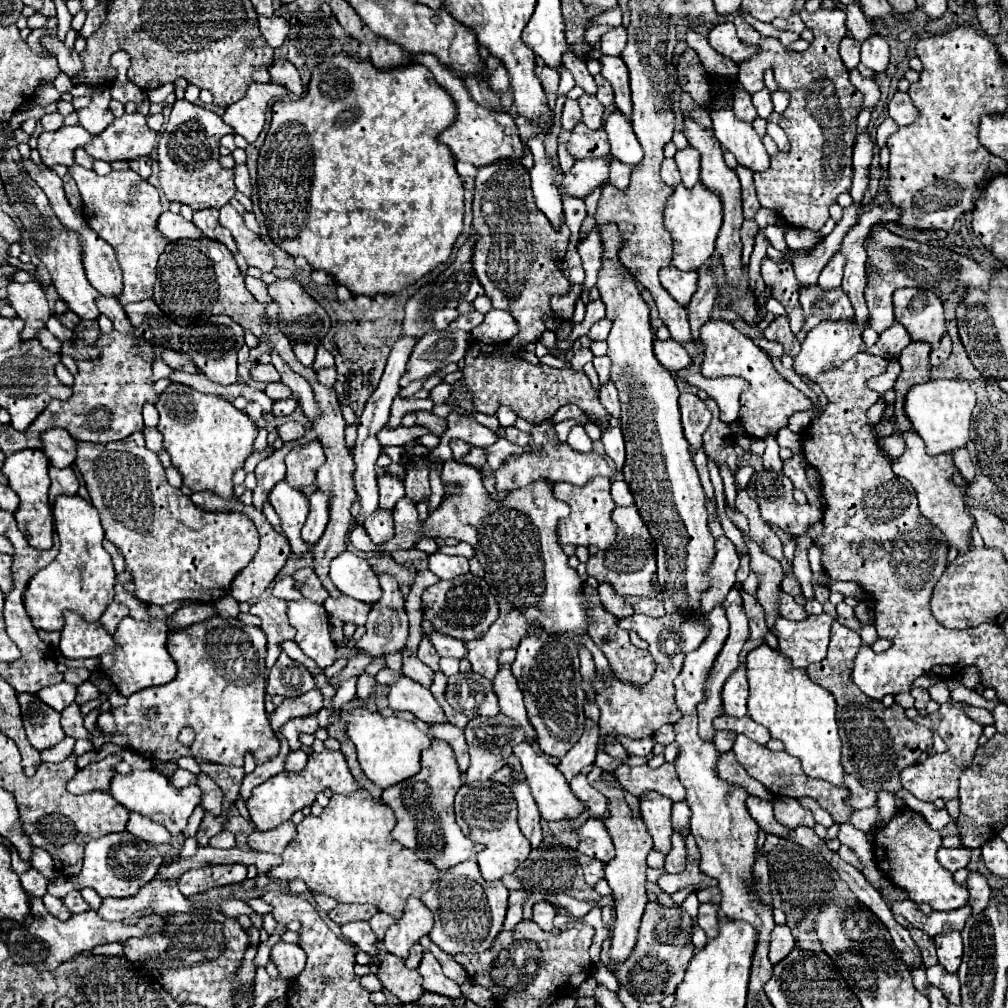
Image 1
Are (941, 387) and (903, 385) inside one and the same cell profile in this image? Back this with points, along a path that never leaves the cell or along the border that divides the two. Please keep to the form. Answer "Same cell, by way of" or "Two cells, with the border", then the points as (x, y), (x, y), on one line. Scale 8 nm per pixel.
Two cells, with the border (912, 427), (912, 423), (904, 412), (905, 395), (916, 384), (923, 384), (931, 379)

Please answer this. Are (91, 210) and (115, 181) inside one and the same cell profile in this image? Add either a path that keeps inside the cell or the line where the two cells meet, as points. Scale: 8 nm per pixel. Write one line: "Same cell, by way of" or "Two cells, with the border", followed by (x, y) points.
Same cell, by way of (99, 203)

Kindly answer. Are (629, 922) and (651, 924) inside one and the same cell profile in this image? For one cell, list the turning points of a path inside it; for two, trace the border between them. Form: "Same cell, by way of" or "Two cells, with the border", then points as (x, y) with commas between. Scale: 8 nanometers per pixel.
Two cells, with the border (615, 973), (618, 966), (623, 964), (632, 955), (637, 942), (641, 919), (644, 915), (646, 904), (649, 902)

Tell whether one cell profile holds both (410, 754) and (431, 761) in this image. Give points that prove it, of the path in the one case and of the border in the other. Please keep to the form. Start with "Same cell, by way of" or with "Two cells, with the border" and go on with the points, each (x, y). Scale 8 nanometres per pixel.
Two cells, with the border (384, 789), (391, 788), (420, 772), (421, 753), (431, 746), (431, 737)

